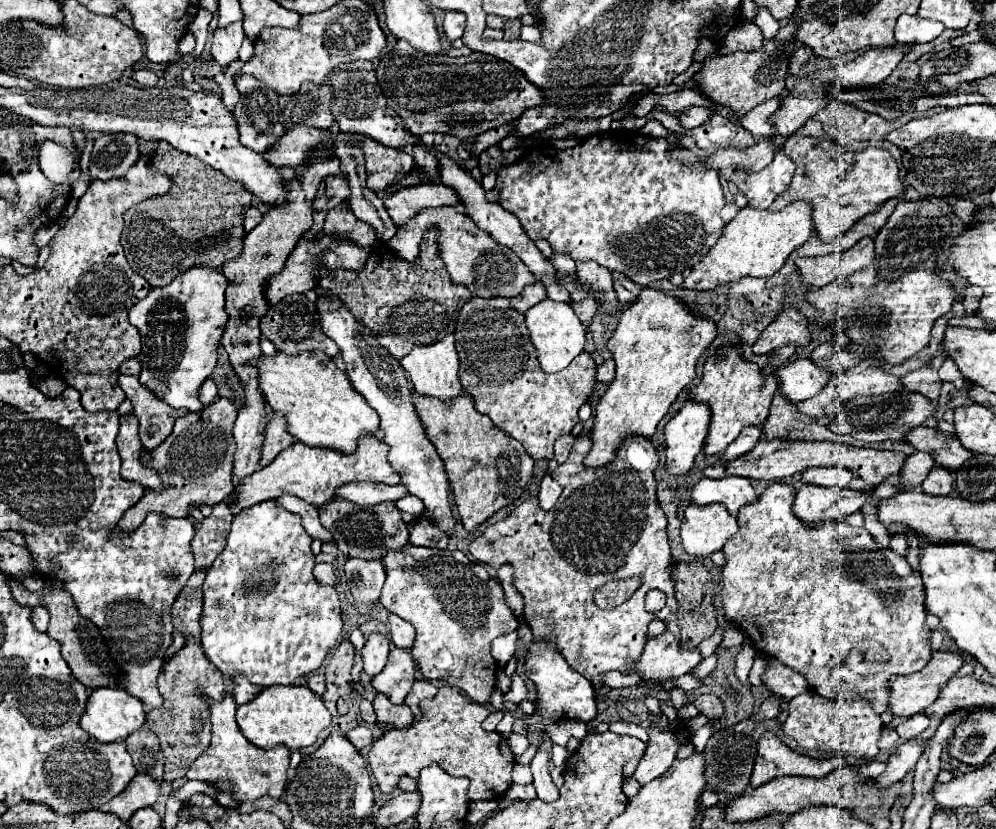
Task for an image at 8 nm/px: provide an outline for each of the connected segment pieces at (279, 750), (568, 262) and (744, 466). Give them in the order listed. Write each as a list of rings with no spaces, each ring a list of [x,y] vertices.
[[[224,694],[222,700],[206,698],[206,704],[210,708],[212,740],[210,740],[210,746],[188,768],[186,776],[190,780],[204,780],[204,782],[212,782],[212,784],[218,784],[222,780],[232,780],[234,792],[236,792],[234,798],[238,802],[250,802],[264,794],[268,794],[272,798],[280,798],[286,788],[286,782],[288,782],[286,770],[290,764],[290,748],[284,744],[278,744],[270,750],[262,750],[256,744],[248,742],[234,720],[236,702],[232,700],[230,694]]]
[[[552,252],[552,264],[556,266],[556,270],[564,272],[564,274],[574,274],[576,266],[574,260],[568,254],[560,254],[560,252]]]
[[[772,438],[772,440],[760,440],[748,454],[742,454],[736,460],[730,462],[718,462],[708,468],[704,468],[704,476],[708,478],[724,478],[724,476],[746,476],[752,480],[782,480],[788,478],[796,472],[802,472],[812,466],[842,466],[852,472],[856,472],[860,478],[864,478],[866,484],[878,486],[882,484],[888,476],[898,474],[902,464],[904,464],[906,454],[904,452],[890,452],[890,450],[872,450],[872,448],[858,448],[858,446],[848,446],[848,444],[838,444],[838,442],[808,442],[808,440],[782,440],[782,438]]]

